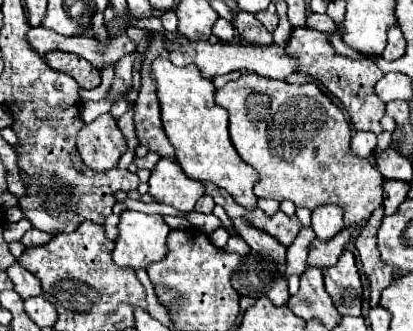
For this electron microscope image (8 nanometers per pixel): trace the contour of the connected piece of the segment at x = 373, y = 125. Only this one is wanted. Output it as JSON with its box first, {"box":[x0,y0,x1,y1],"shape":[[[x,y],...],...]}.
{"box":[286,26,386,134],"shape":[[[308,26],[292,28],[290,40],[286,42],[286,54],[290,58],[298,60],[296,72],[318,80],[320,84],[324,84],[328,88],[330,94],[334,94],[344,104],[356,130],[368,130],[374,134],[382,132],[380,120],[386,114],[386,110],[384,110],[384,102],[374,92],[374,84],[384,76],[384,72],[376,66],[372,56],[364,56],[362,60],[340,56],[334,50],[334,46],[330,44],[328,32],[320,32],[320,30],[308,28]]]}

